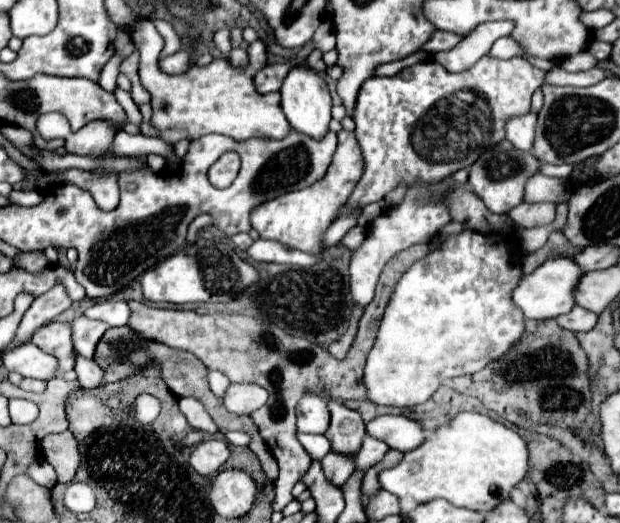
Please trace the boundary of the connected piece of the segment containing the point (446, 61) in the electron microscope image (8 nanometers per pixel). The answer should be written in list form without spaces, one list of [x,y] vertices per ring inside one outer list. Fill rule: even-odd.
[[[510,21],[482,23],[482,27],[478,27],[478,31],[472,31],[470,35],[466,35],[464,41],[458,43],[454,49],[434,53],[432,57],[436,61],[440,61],[448,71],[464,71],[470,65],[474,65],[482,55],[486,55],[498,37],[510,35],[512,27],[514,27],[514,23],[510,23]]]

